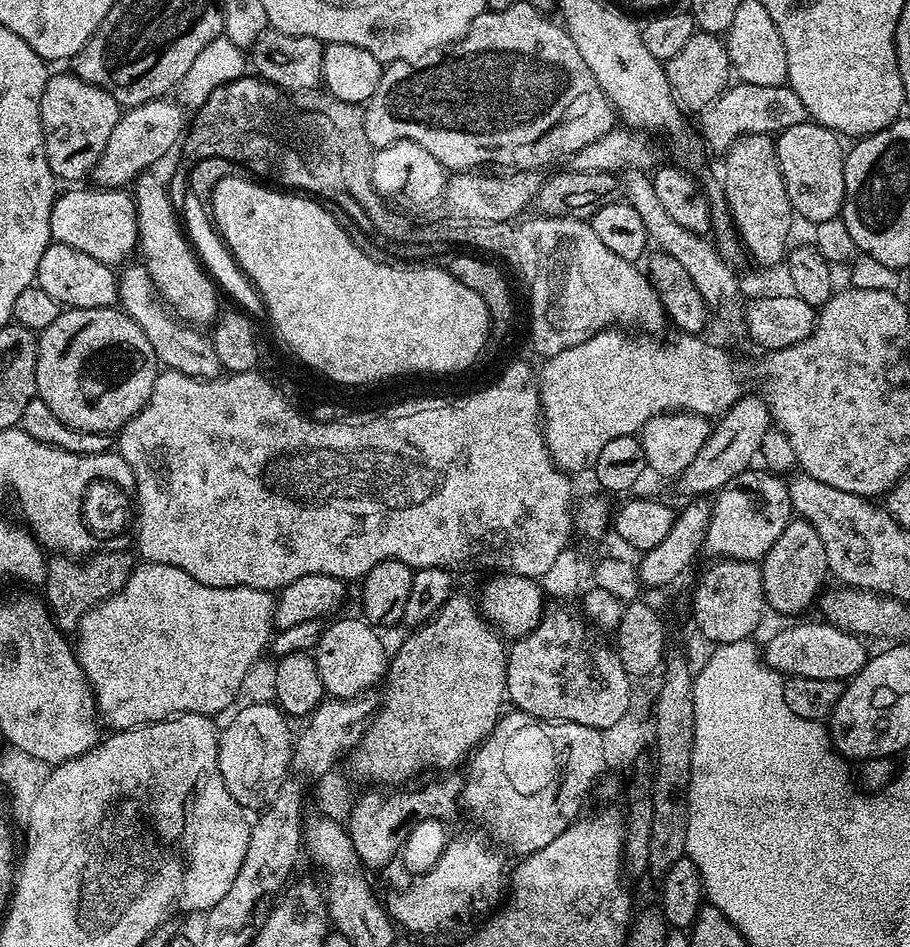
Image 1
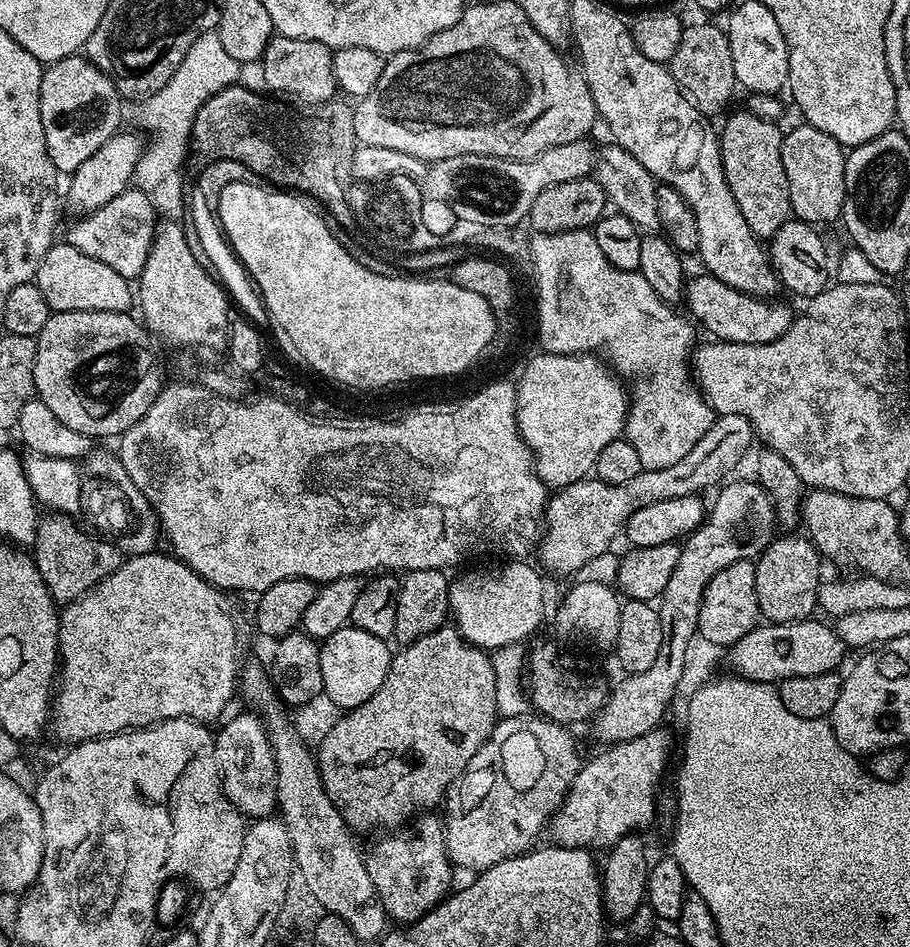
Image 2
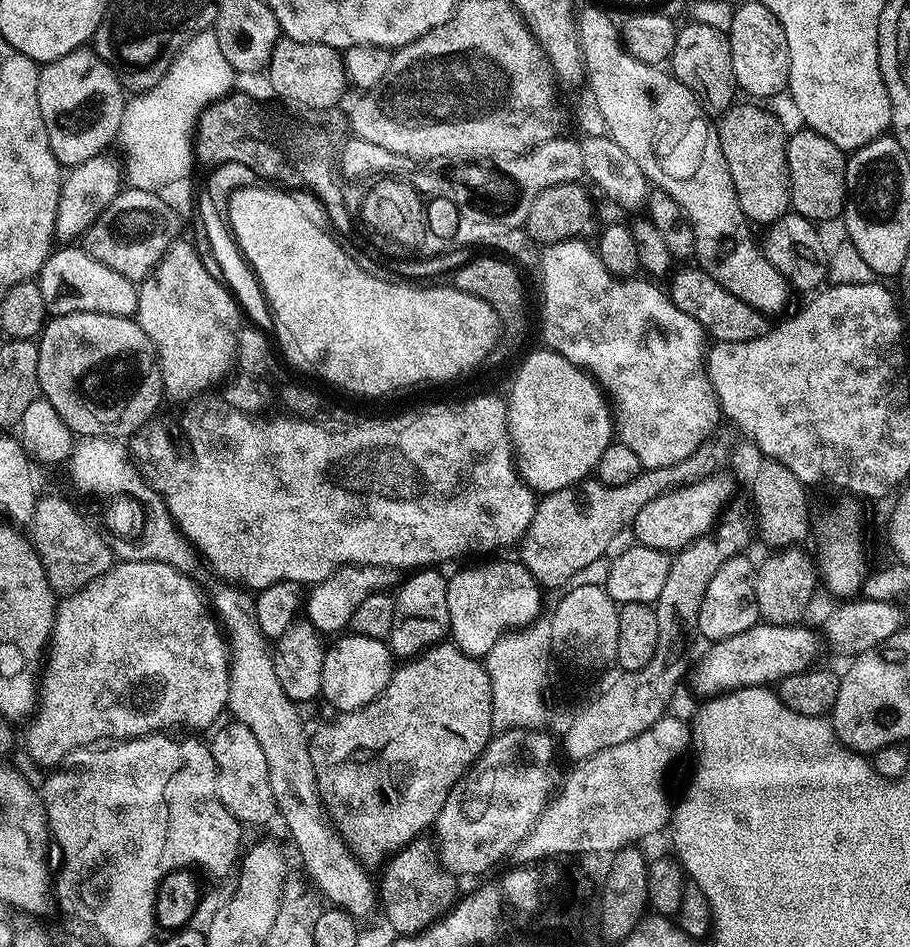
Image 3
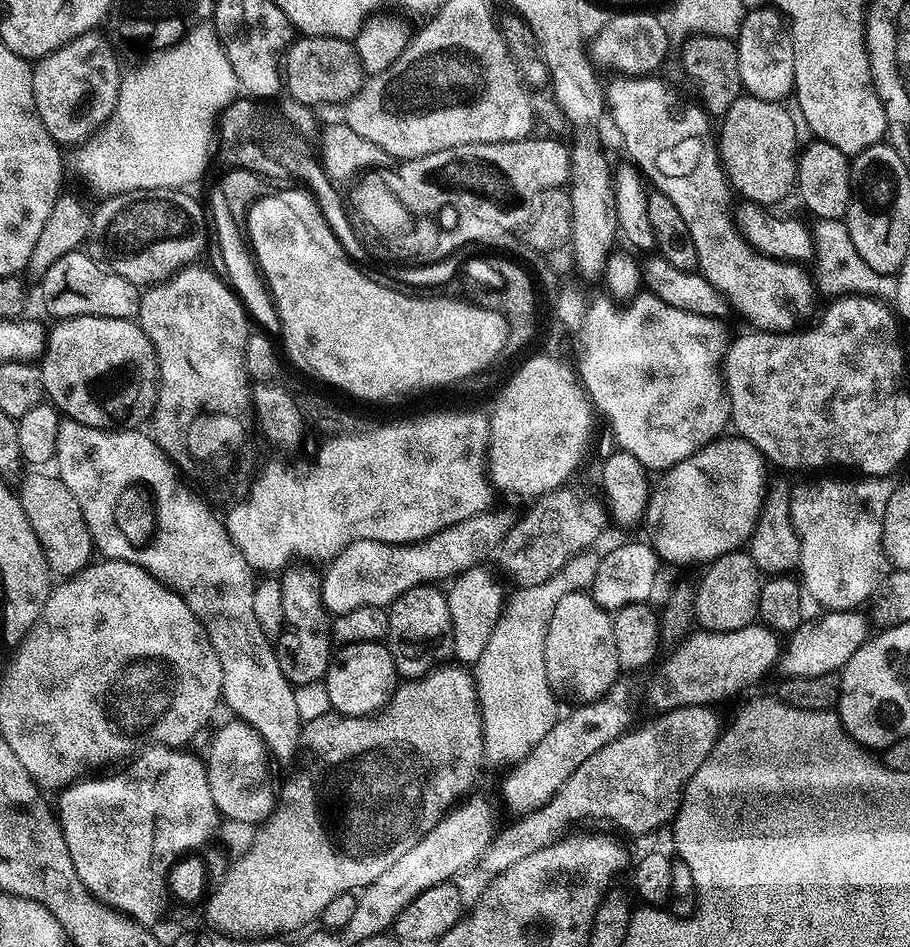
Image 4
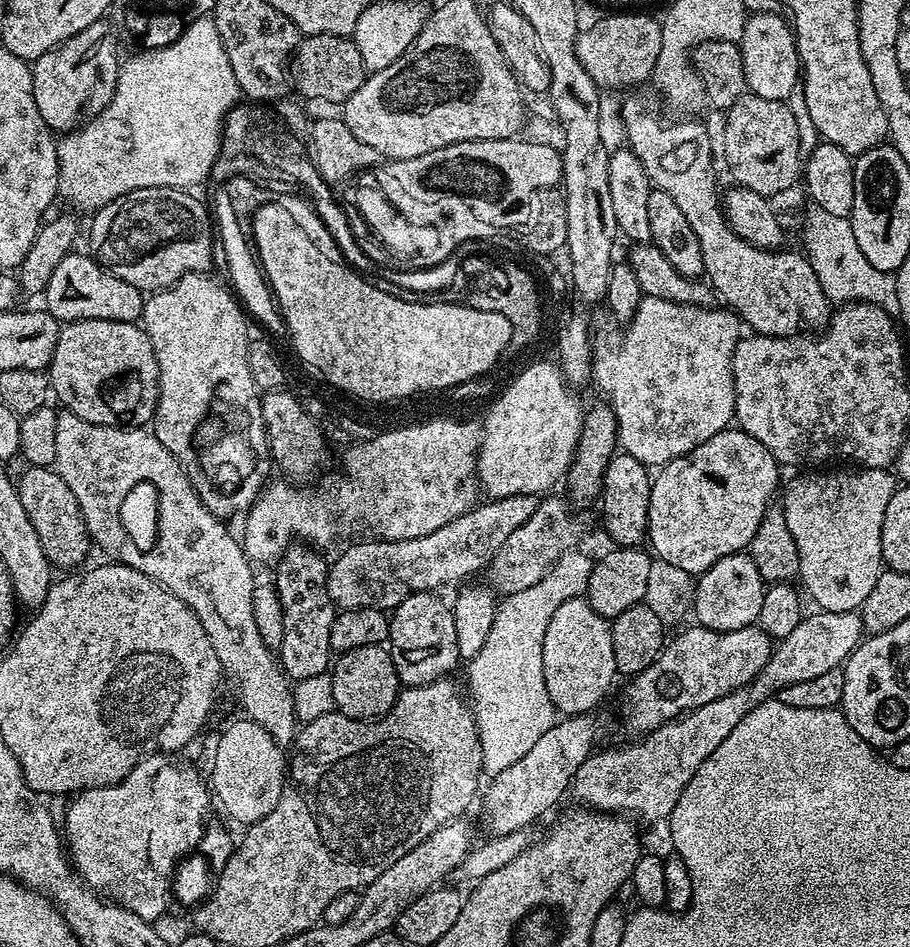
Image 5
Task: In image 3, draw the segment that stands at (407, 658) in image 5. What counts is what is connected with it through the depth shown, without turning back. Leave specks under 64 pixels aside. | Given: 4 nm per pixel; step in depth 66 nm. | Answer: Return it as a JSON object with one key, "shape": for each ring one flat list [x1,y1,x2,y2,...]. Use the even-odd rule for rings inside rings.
{"shape":[[432,566,413,571,409,576,412,577,404,585,401,583,395,589,394,626,390,626,386,641,396,658,415,658,427,648,433,648,449,635,451,626,446,598,449,577]]}

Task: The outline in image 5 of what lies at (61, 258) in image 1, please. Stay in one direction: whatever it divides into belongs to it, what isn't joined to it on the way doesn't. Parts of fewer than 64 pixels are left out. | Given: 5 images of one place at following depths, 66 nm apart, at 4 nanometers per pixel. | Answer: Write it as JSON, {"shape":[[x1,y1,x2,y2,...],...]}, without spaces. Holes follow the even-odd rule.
{"shape":[[73,254,58,262,54,274,50,274,50,282,44,288,42,299,43,307,57,322,109,320,135,324,144,315,146,296,139,288,130,286,130,282,122,282,122,278,110,274,91,255]]}

